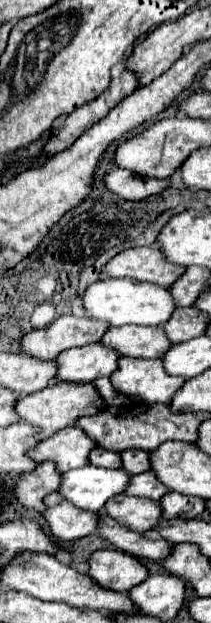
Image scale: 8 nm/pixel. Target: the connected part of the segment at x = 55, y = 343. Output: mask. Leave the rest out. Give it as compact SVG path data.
M63 315L49 327L33 329L23 335L21 351L41 361L53 361L65 349L97 343L101 333L107 329L107 323L97 323L95 319L75 319L73 315Z

